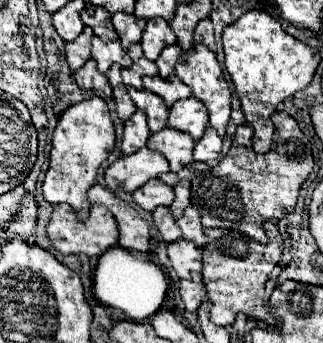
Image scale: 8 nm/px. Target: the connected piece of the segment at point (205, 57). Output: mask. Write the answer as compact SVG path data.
M195 44L189 52L185 52L179 58L179 64L175 66L175 74L193 90L193 96L199 98L207 110L209 110L209 124L219 132L219 136L225 136L225 128L229 122L229 114L231 114L231 90L229 84L223 76L223 70L217 62L217 56L203 44Z

